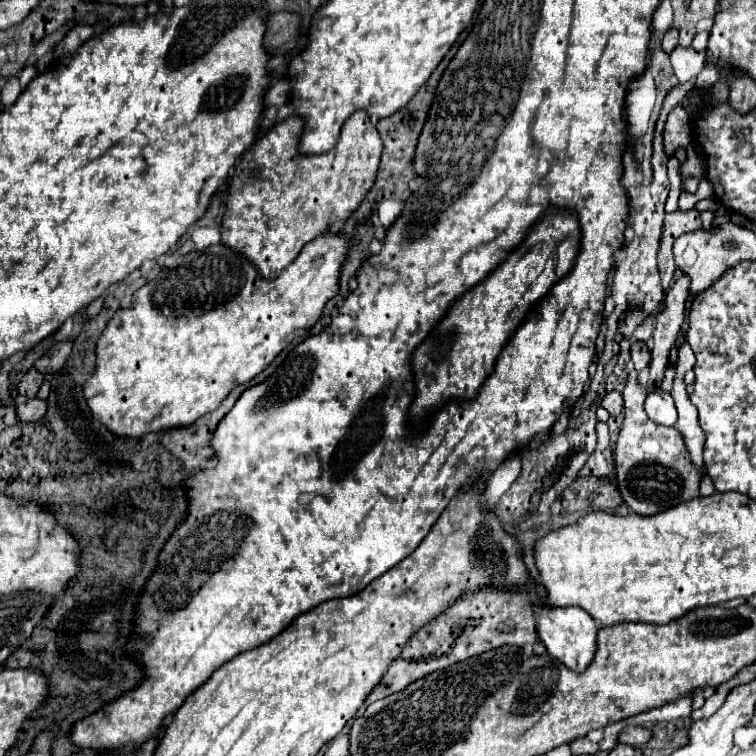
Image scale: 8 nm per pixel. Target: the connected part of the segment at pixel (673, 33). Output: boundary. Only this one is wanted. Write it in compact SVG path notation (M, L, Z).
M670 28L670 30L664 34L664 38L662 38L662 50L670 54L676 46L678 46L678 30L676 30L676 28Z

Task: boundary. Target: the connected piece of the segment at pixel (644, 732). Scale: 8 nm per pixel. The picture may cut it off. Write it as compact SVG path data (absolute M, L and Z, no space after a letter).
M626 726L620 736L618 736L618 744L628 744L628 746L642 746L650 740L650 730L644 726Z

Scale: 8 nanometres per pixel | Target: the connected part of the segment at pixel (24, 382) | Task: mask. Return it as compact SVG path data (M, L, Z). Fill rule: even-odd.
M32 367L24 374L24 378L20 380L20 384L18 384L18 394L36 396L36 392L38 392L38 388L42 386L43 382L44 375Z

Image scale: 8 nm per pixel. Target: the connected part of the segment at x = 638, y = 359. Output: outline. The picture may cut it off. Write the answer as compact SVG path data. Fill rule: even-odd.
M636 340L636 342L632 344L630 354L632 354L632 362L634 362L634 366L636 366L638 372L650 364L650 350L648 350L648 346L646 346L644 342L638 342L638 340Z

